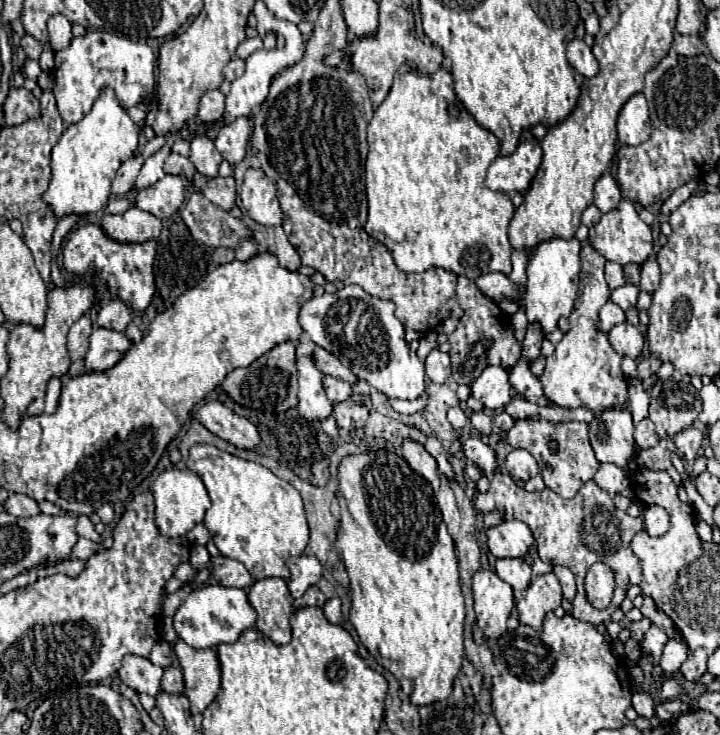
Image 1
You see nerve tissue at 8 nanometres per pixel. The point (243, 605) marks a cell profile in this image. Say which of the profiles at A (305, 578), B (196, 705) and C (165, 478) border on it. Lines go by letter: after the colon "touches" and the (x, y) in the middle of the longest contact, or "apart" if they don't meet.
A: apart
B: touches (194, 647)
C: apart

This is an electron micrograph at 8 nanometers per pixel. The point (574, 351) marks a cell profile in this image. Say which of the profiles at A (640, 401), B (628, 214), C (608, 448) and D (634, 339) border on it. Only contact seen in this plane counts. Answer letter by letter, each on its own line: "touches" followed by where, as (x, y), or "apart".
A: touches (626, 389)
B: touches (598, 251)
C: touches (606, 409)
D: touches (613, 347)

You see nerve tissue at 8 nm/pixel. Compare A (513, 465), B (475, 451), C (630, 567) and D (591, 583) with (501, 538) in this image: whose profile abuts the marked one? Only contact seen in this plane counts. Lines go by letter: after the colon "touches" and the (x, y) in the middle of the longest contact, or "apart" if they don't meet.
A: apart
B: apart
C: touches (524, 523)
D: apart

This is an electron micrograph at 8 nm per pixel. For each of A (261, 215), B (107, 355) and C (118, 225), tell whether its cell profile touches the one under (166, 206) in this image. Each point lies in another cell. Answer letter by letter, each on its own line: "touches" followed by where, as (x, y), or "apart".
A: apart
B: apart
C: touches (147, 211)

